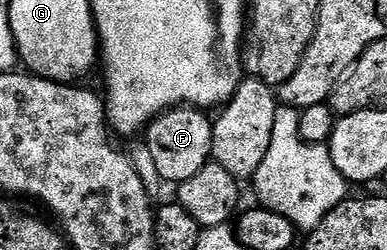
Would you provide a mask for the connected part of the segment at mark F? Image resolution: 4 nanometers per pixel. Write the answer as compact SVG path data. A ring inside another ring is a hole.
M179 106L157 115L144 131L143 140L151 148L162 183L180 184L191 180L211 160L213 122L205 114L208 113L201 108Z

